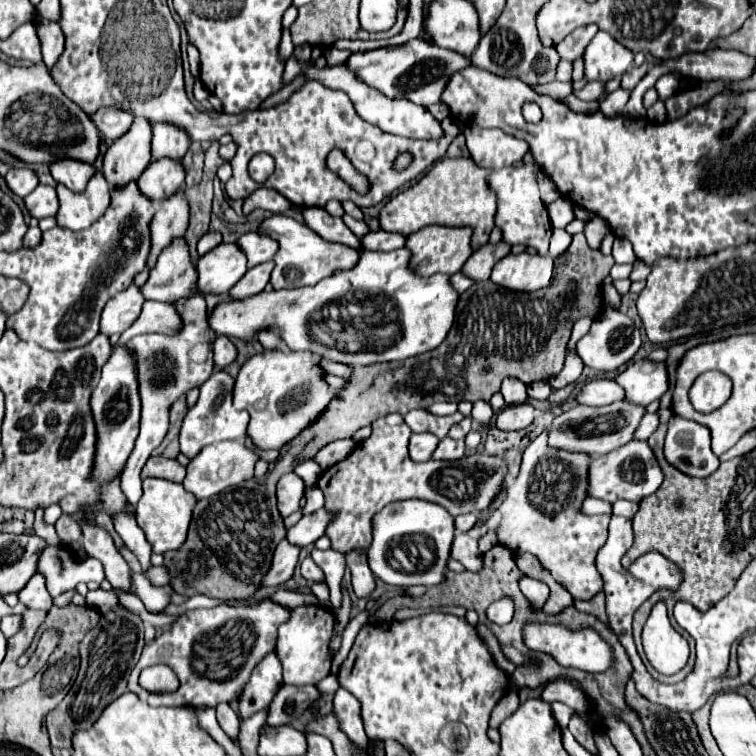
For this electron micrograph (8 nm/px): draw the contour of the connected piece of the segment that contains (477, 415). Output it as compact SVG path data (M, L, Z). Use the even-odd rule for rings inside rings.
M477 400L477 402L473 404L473 412L471 412L471 416L473 416L477 422L487 424L487 422L491 420L491 416L493 416L491 404L489 404L489 402L485 402L485 400Z

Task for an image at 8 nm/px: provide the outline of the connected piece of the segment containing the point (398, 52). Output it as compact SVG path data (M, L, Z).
M415 38L413 42L407 42L403 46L389 46L371 52L355 52L347 60L347 64L353 72L357 72L359 78L363 78L365 84L377 86L377 90L381 90L385 96L407 98L415 104L431 106L441 100L441 94L449 78L455 72L471 66L471 58L453 50L439 48L431 42L425 42L423 38Z

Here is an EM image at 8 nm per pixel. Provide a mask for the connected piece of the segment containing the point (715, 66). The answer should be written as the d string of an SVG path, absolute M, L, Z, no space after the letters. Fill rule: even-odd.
M709 48L701 54L684 54L676 60L662 61L648 70L637 86L631 91L631 96L626 104L624 114L632 118L645 117L647 110L643 106L643 96L649 88L653 88L657 80L664 74L679 72L683 77L690 77L700 81L717 80L717 78L729 78L729 80L741 80L747 78L753 72L753 58L735 52L735 50L715 50Z

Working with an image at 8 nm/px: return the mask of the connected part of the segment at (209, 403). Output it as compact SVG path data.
M215 370L213 376L201 386L201 396L199 396L197 404L187 412L183 426L181 426L181 434L179 434L181 452L187 458L195 458L203 446L213 444L213 442L245 440L245 430L247 430L249 418L243 418L237 410L233 410L233 404L231 404L233 382L235 380L227 372Z

